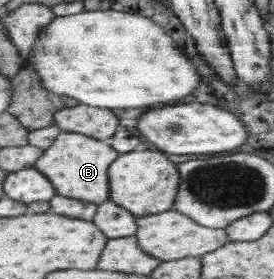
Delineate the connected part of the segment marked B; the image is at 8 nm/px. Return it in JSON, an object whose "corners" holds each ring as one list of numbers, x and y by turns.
{"corners":[[65,132,46,151,45,157,34,166,50,177,58,189,58,195,99,204,111,200,110,169,123,154,108,141,83,133]]}

